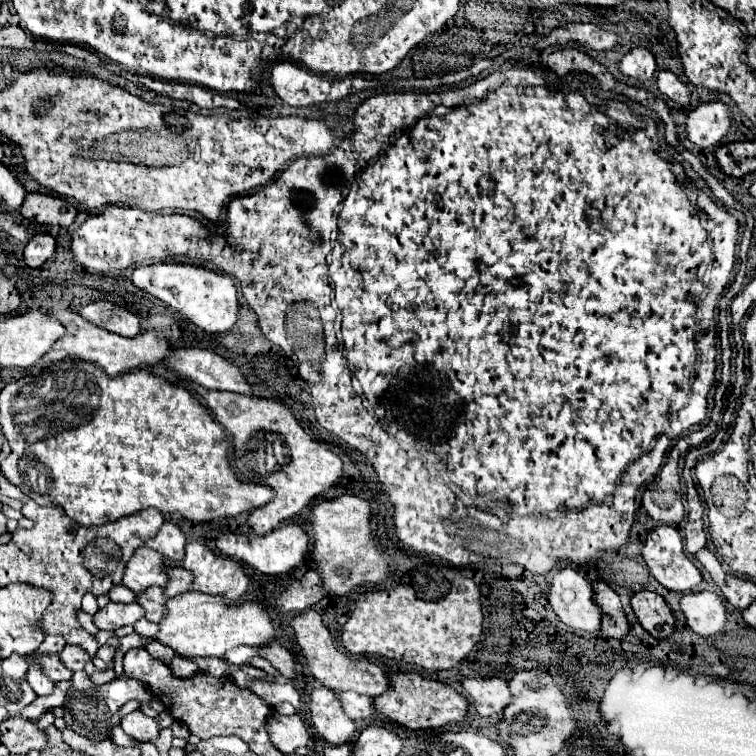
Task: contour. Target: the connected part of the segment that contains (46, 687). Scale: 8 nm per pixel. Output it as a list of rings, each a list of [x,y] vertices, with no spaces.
[[[29,666],[27,682],[29,682],[29,686],[33,688],[33,692],[37,696],[47,696],[47,694],[53,692],[53,682],[47,676],[43,676],[43,672],[41,672],[39,666]]]

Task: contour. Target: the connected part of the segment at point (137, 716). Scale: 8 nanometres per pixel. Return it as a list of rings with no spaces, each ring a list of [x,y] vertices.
[[[141,710],[127,714],[121,720],[121,728],[135,740],[151,740],[159,734],[159,724],[153,718],[145,716]]]

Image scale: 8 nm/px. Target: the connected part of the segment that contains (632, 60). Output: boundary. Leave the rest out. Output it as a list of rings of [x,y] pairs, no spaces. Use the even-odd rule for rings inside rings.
[[[633,48],[629,54],[623,56],[623,60],[619,62],[619,72],[623,76],[635,78],[639,82],[645,82],[649,78],[655,76],[657,72],[657,64],[655,64],[655,56],[647,50],[647,48]]]

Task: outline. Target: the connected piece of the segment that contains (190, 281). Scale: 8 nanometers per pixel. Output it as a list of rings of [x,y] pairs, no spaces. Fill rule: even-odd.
[[[157,262],[151,266],[135,268],[131,274],[131,282],[139,290],[155,296],[157,300],[181,312],[187,320],[191,320],[205,332],[227,332],[237,322],[237,288],[229,276],[221,276],[205,268],[187,266],[179,262]]]

